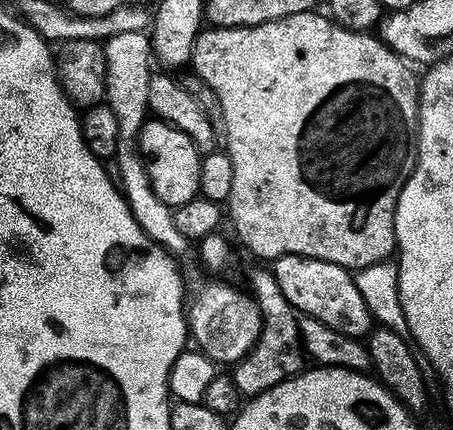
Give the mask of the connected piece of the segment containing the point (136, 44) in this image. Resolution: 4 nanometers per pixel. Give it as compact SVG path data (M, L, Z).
M143 31L117 34L103 41L103 45L106 54L106 103L118 117L118 150L114 157L118 187L130 206L130 214L134 214L138 226L142 226L147 236L166 251L181 254L190 248L190 242L178 231L178 226L174 226L173 209L154 194L154 186L150 186L150 176L146 174L144 155L140 153L140 131L150 116L148 95L150 78L154 75L152 41L149 33Z

